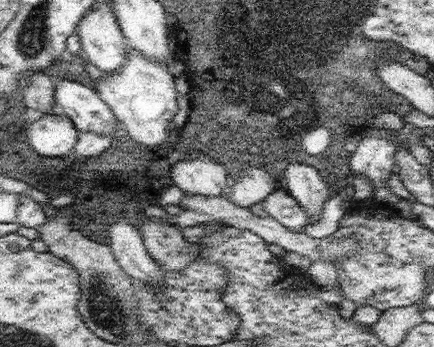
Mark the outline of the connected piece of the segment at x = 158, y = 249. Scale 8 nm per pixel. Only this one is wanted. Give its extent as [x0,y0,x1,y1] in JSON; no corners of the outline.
[141,218,198,273]

